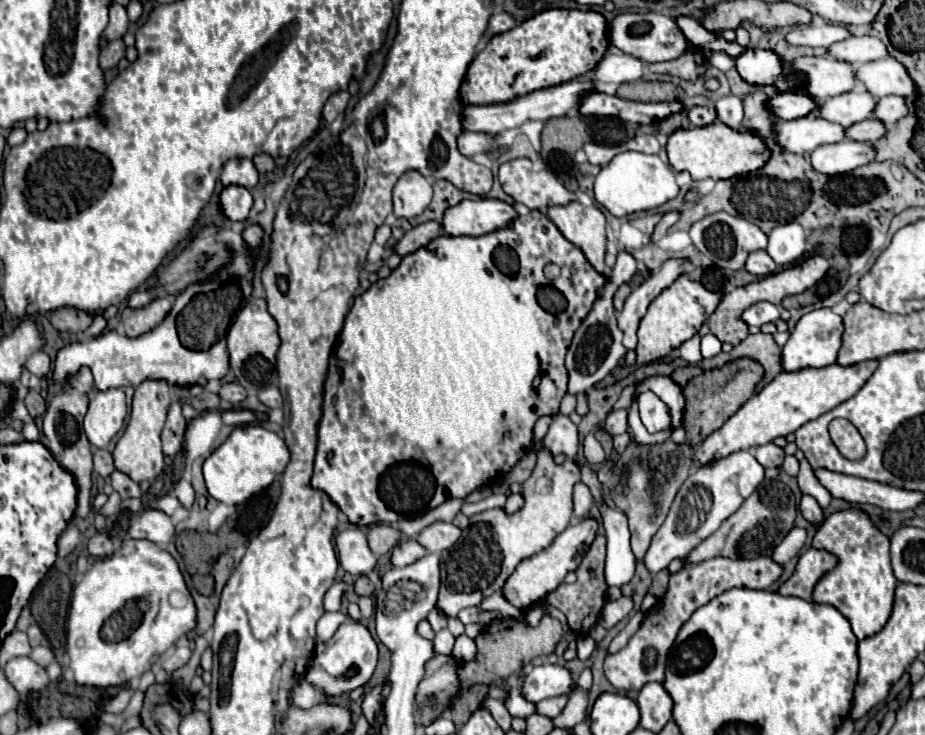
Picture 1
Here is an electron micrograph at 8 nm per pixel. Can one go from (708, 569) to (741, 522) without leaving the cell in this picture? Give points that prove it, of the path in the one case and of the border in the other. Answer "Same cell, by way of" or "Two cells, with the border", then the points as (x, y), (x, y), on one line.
Two cells, with the border (689, 558), (691, 562), (697, 563), (715, 556), (724, 556), (732, 559), (772, 556)

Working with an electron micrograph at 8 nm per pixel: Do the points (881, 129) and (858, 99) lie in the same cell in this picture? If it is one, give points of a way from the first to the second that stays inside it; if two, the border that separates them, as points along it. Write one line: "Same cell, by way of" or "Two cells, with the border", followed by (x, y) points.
Two cells, with the border (847, 128), (851, 127), (853, 124), (858, 124), (863, 120), (868, 120), (876, 117)

